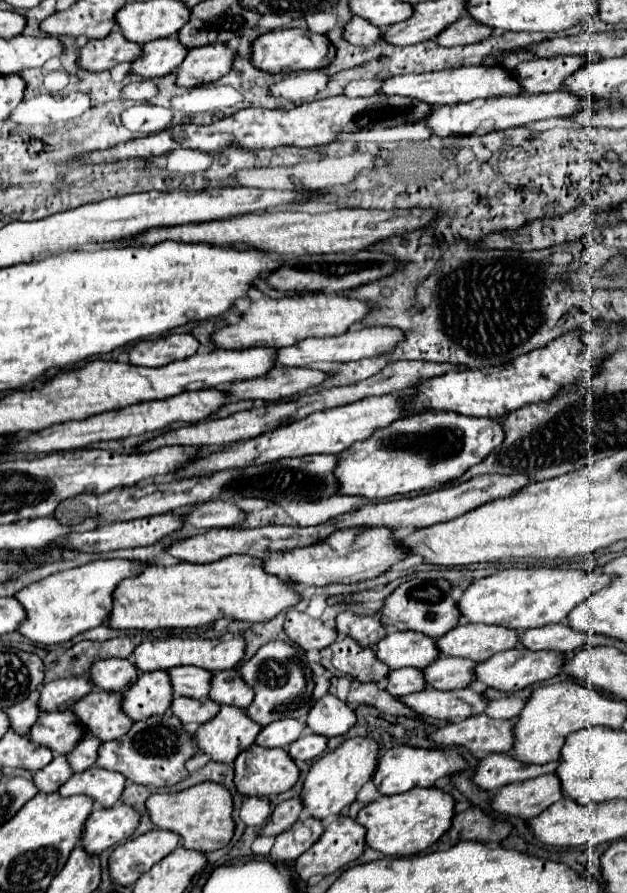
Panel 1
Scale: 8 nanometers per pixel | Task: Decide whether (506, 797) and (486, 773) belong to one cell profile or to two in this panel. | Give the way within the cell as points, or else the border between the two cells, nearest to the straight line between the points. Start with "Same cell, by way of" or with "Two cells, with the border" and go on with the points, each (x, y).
Two cells, with the border (502, 787), (505, 787), (507, 784), (510, 783), (517, 783), (520, 781), (533, 779), (534, 777), (540, 775), (545, 775), (546, 773), (556, 772)

